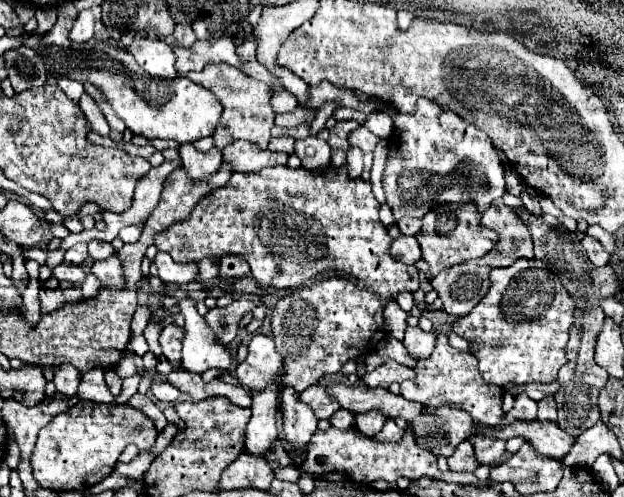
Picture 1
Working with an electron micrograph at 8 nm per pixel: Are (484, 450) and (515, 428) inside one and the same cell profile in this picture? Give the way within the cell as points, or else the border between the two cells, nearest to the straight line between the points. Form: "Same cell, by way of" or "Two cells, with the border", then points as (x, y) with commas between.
Two cells, with the border (472, 437), (491, 437), (493, 440), (503, 441), (506, 443)

